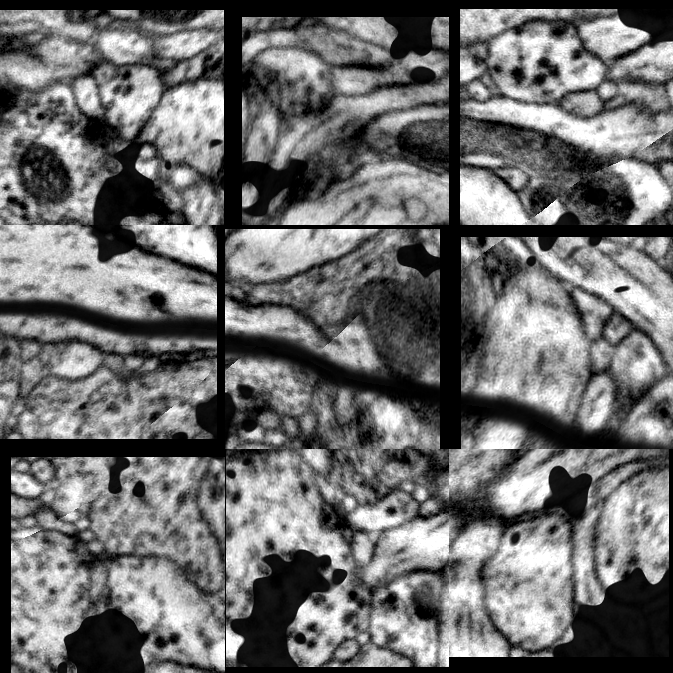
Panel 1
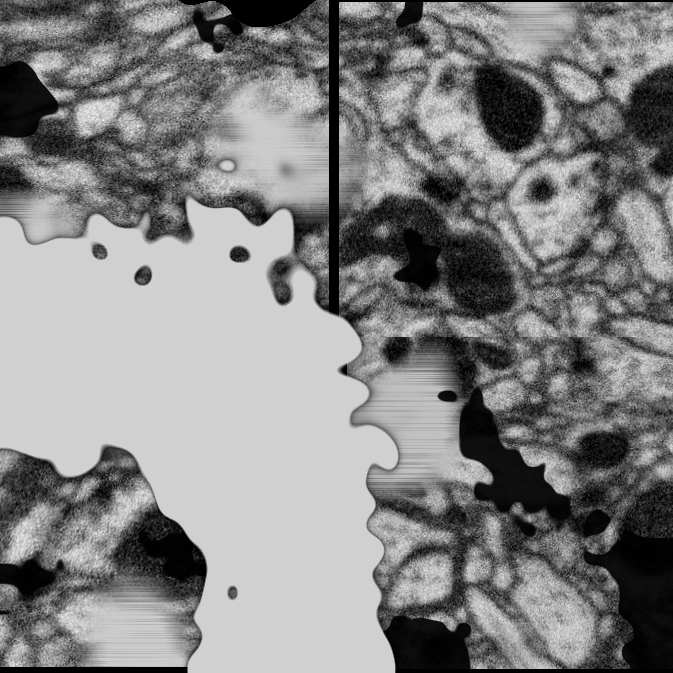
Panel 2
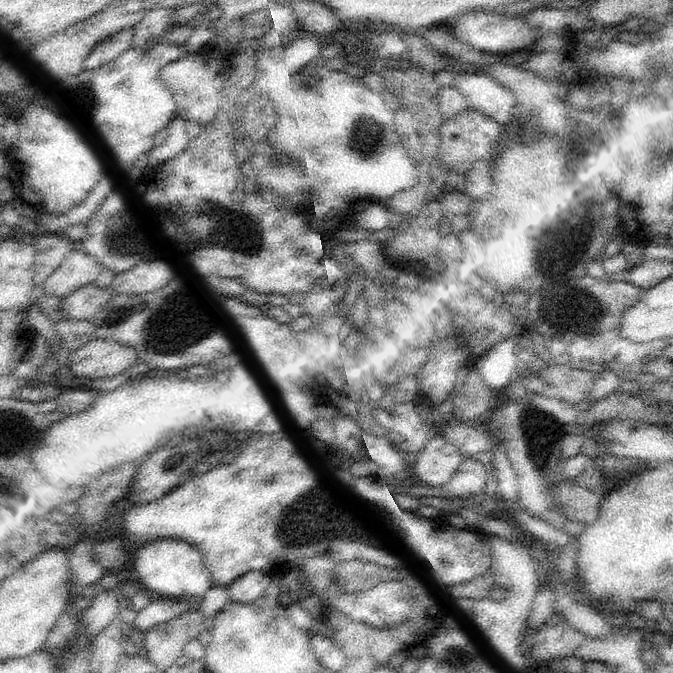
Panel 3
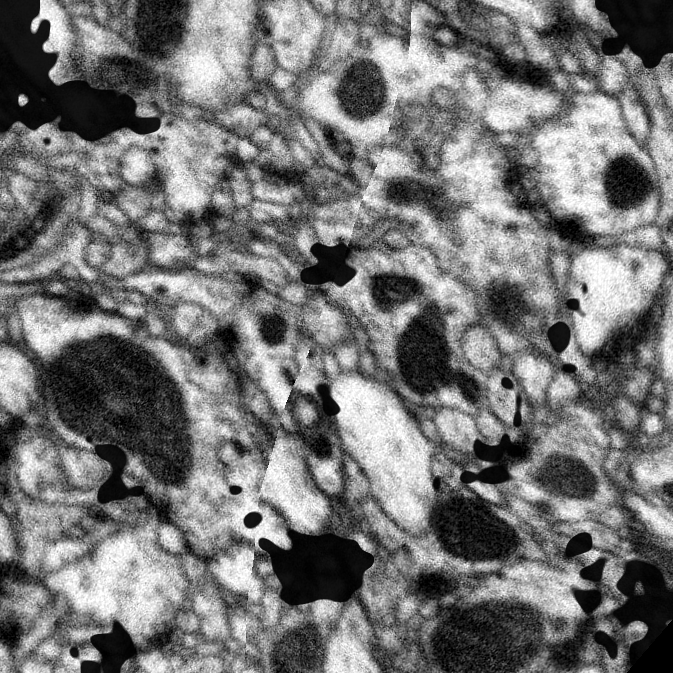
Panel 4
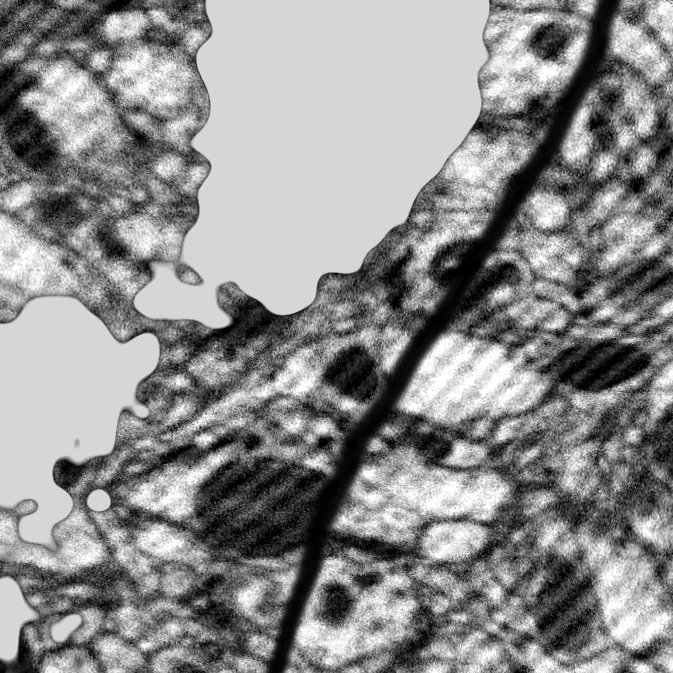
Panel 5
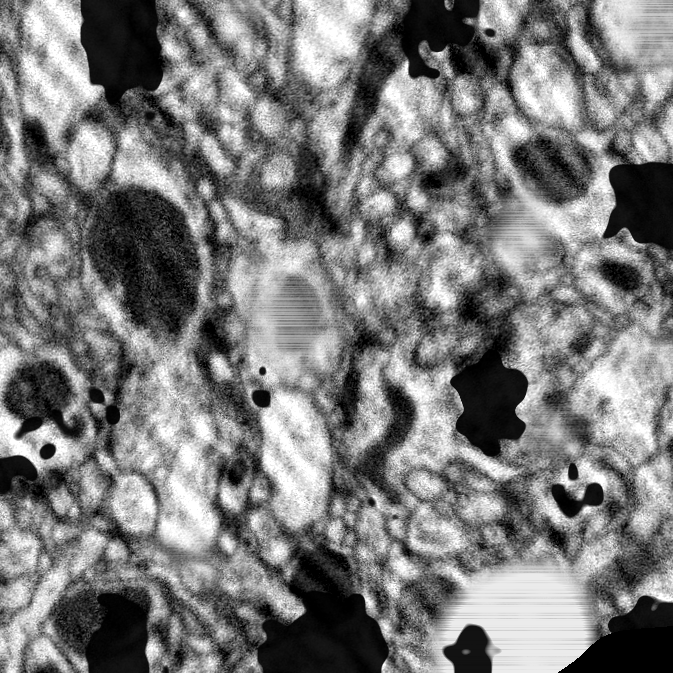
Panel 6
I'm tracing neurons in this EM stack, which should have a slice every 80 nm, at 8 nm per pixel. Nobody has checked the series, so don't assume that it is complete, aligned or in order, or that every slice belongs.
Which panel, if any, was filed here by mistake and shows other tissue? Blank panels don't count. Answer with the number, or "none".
1

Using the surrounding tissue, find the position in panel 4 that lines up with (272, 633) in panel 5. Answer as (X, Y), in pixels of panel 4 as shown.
(23, 500)

